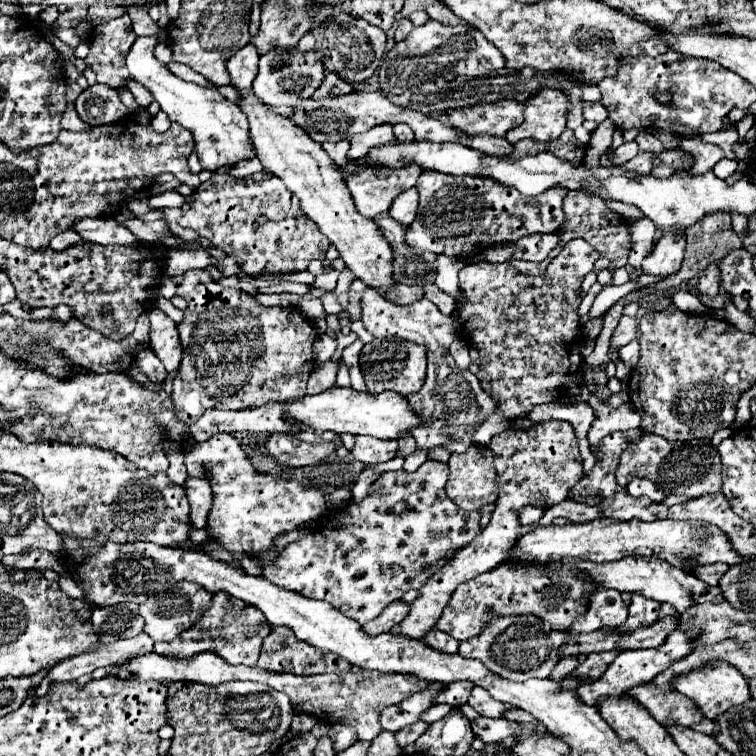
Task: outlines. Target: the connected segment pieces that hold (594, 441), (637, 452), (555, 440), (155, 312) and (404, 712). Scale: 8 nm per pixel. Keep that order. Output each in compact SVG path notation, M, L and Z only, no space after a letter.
M590 395L586 399L586 403L594 409L594 415L596 415L596 419L588 431L588 441L592 447L598 447L602 437L612 433L614 429L630 429L630 421L632 421L634 429L640 425L638 413L626 403L620 405L618 409L614 409L606 401L600 401L596 395Z
M646 433L640 443L626 449L620 457L616 481L618 485L628 485L632 477L642 477L650 481L658 481L660 489L668 495L688 495L688 497L702 497L708 493L720 493L722 489L722 465L718 451L710 445L710 441L686 441L674 443L662 441L662 437L654 437Z
M556 419L542 421L536 423L528 433L504 431L492 437L490 449L494 453L494 465L498 469L498 489L500 489L490 525L482 529L482 533L468 545L468 549L456 553L452 561L448 561L434 577L430 577L430 581L420 589L416 601L410 603L410 613L398 625L394 625L394 629L390 629L392 635L422 641L440 619L442 609L448 605L456 587L486 571L492 571L504 561L506 553L510 553L522 527L516 511L524 505L536 505L540 509L548 509L564 501L574 483L584 475L582 457L578 451L578 439L574 435L574 427L566 421Z
M158 307L148 311L150 323L152 323L152 335L150 335L150 347L162 361L168 373L176 371L182 361L182 343L178 337L178 329L174 321L160 311Z
M432 683L432 685L428 685L428 689L408 697L406 701L402 701L402 703L398 703L394 707L386 707L380 713L382 729L396 733L398 729L402 729L406 725L416 723L420 719L420 715L432 705L432 697L434 697L434 693L438 693L438 689L442 689L442 685Z

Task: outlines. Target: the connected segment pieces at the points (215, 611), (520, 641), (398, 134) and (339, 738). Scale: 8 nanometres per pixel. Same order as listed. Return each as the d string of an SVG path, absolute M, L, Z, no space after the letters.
M216 593L212 597L212 607L204 617L194 625L194 629L188 629L178 637L178 641L172 641L170 645L166 643L154 643L154 653L164 655L176 655L176 657L192 657L202 651L212 651L224 657L230 665L256 665L260 649L262 649L262 639L270 633L270 625L266 617L254 609L252 605L246 605L244 601L238 601L230 597L228 593Z
M492 615L492 619L488 621L488 625L484 627L482 635L472 637L470 641L462 641L460 643L460 655L468 655L470 659L480 659L488 669L492 669L494 673L502 675L504 679L510 681L526 681L526 679L548 679L550 671L554 669L554 665L560 661L560 647L566 645L568 641L568 633L566 631L558 631L552 629L548 621L542 621L534 615Z
M398 123L393 126L395 137L401 141L412 141L415 135L412 129L405 123Z
M336 723L330 727L330 739L334 743L334 751L340 753L344 751L346 747L350 747L352 743L358 741L358 735L356 735L356 729L350 727L350 725L344 725L344 723Z

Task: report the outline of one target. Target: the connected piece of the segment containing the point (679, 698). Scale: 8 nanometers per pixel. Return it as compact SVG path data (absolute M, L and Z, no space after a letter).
M636 685L626 691L632 699L636 699L640 705L644 705L650 715L660 723L676 723L682 727L692 727L694 731L700 731L704 735L716 735L718 723L702 717L702 713L696 709L696 705L678 691L662 691L656 685Z

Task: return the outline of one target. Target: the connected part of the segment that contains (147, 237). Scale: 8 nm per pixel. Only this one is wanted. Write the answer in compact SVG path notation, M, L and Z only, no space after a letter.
M128 219L128 221L124 221L122 225L124 225L126 229L130 229L140 243L162 241L162 237L166 237L166 221L164 221L164 219L158 219L158 221Z

